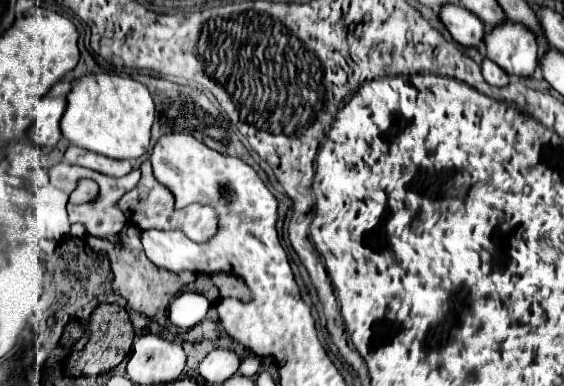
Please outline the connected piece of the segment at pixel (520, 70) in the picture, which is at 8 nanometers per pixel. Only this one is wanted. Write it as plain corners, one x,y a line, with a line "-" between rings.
505,21
485,35
487,57
501,65
507,75
531,77
537,69
539,45
533,31
519,23

